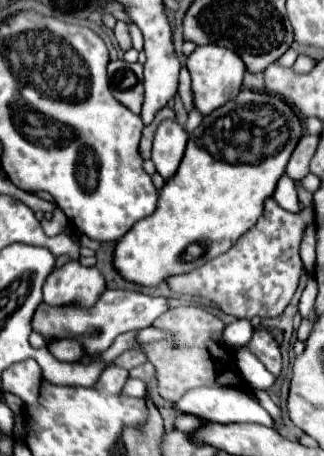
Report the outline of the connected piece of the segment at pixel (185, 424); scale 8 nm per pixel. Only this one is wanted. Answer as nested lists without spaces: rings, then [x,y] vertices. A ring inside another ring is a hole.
[[[184,414],[184,416],[178,416],[176,418],[176,428],[178,430],[188,430],[188,432],[194,432],[196,428],[202,428],[204,424],[198,420],[198,416],[192,416],[192,414]]]

